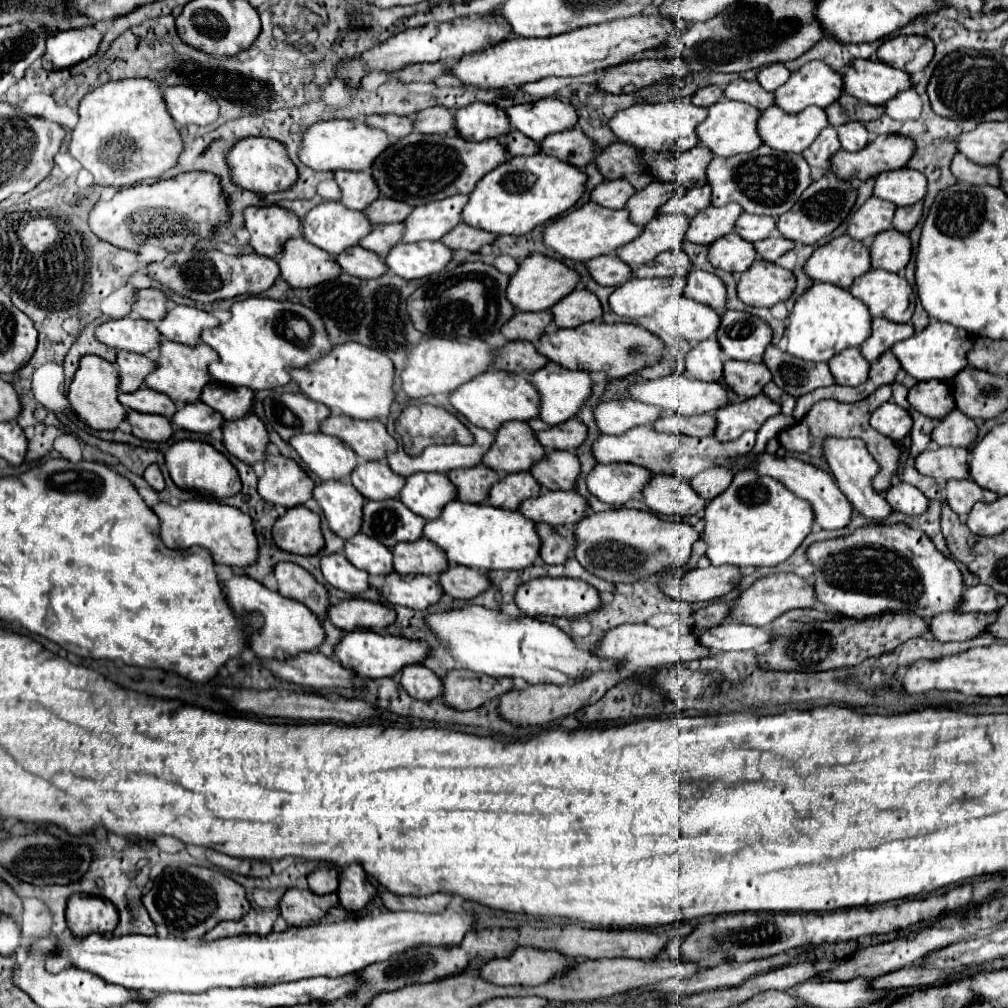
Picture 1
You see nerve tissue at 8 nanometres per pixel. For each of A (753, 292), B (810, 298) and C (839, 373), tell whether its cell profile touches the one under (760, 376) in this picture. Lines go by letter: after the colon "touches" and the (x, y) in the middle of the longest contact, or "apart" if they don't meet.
A: apart
B: apart
C: apart

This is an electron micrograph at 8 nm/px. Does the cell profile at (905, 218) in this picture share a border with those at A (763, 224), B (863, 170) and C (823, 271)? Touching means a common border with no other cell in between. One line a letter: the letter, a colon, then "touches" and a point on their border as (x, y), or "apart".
A: apart
B: apart
C: apart

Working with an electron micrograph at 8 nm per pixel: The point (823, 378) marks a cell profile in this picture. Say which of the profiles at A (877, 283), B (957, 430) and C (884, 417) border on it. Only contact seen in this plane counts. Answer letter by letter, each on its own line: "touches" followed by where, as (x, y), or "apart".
A: apart
B: apart
C: apart

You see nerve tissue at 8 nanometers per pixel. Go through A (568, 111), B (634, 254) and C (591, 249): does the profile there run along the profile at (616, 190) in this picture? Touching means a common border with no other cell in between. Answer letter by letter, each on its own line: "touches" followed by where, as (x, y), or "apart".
A: apart
B: apart
C: touches (606, 207)

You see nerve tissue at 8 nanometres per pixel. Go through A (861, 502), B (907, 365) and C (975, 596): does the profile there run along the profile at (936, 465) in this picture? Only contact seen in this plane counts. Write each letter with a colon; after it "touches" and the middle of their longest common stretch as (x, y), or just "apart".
A: apart
B: apart
C: apart

